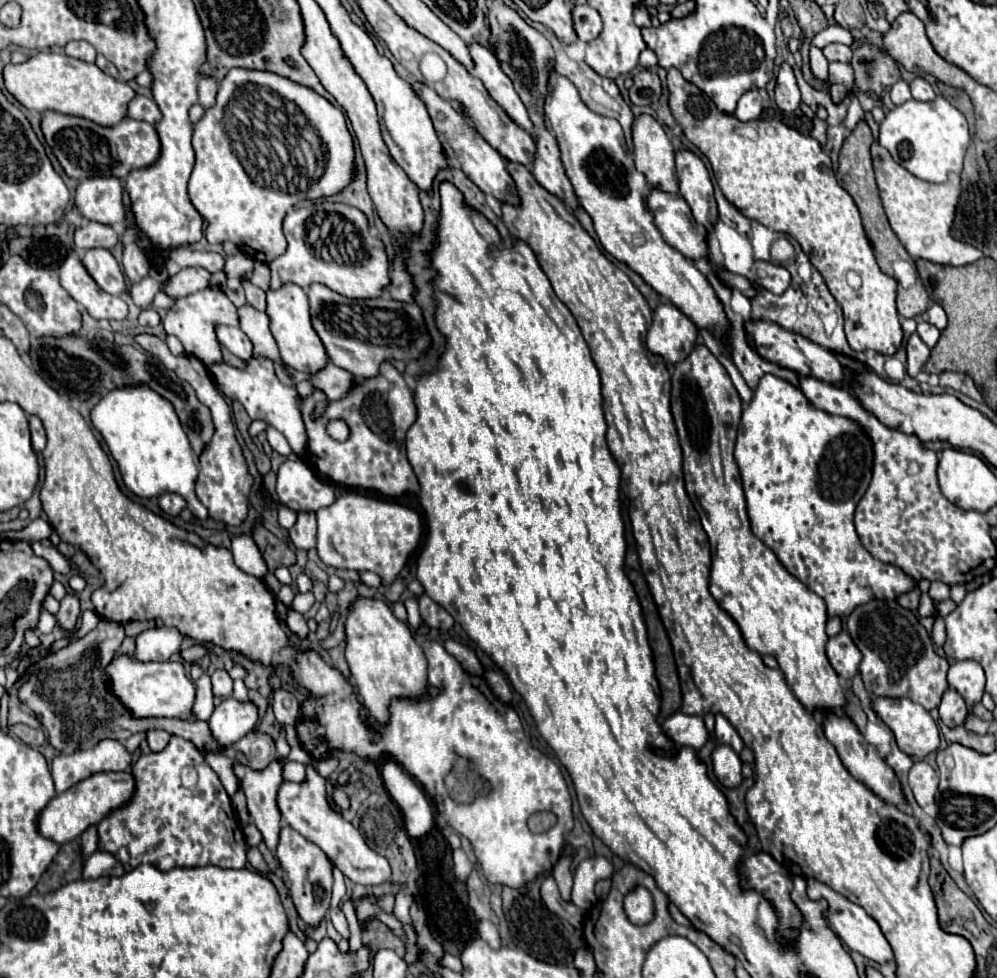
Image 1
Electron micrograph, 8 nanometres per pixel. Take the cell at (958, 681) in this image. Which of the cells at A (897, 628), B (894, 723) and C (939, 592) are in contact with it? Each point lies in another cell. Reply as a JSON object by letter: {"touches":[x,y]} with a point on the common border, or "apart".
{"A":{"touches":[946,676]},"B":"apart","C":"apart"}

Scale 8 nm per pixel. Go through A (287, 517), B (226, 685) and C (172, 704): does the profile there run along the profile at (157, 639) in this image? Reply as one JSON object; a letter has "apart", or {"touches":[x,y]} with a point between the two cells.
{"A":"apart","B":"apart","C":{"touches":[149,661]}}

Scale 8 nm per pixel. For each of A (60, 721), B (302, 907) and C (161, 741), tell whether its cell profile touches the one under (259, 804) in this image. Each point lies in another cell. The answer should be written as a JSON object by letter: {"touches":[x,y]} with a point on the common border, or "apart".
{"A":{"touches":[253,767]},"B":{"touches":[278,838]},"C":"apart"}

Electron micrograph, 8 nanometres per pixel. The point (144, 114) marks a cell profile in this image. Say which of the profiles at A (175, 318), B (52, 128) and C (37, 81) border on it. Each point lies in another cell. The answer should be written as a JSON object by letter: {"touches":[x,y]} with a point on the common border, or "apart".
{"A":"apart","B":{"touches":[140,120]},"C":{"touches":[128,105]}}

